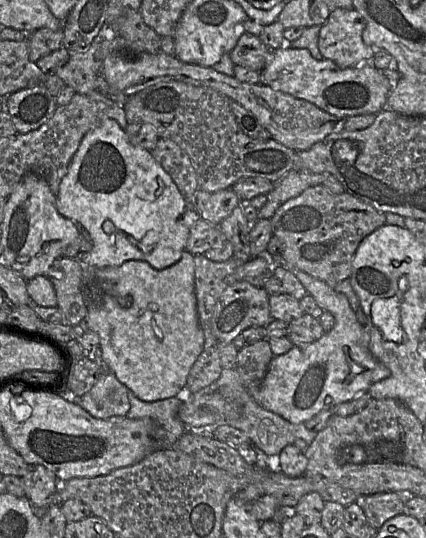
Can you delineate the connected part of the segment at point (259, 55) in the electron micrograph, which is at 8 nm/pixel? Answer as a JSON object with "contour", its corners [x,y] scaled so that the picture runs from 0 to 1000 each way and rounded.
{"contour":[[[570,61],[538,106],[549,121],[613,132],[631,113],[638,93],[620,82],[608,65]]]}

